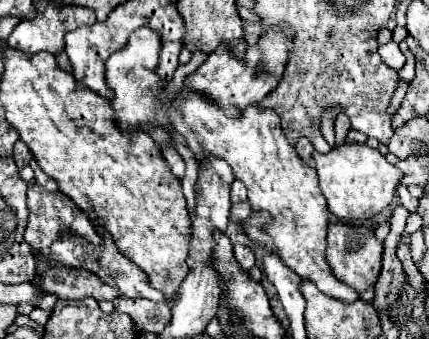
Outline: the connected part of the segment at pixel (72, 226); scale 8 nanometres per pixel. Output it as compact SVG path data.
M32 184L30 190L28 190L28 210L30 210L30 216L28 216L28 226L26 226L26 232L24 232L24 240L34 250L48 252L52 242L58 240L62 236L62 232L72 234L72 236L80 236L80 238L92 242L94 246L102 244L102 238L98 236L98 232L94 230L94 226L90 224L86 214L70 198L66 198L62 192L46 192L46 190L38 188L36 184Z

